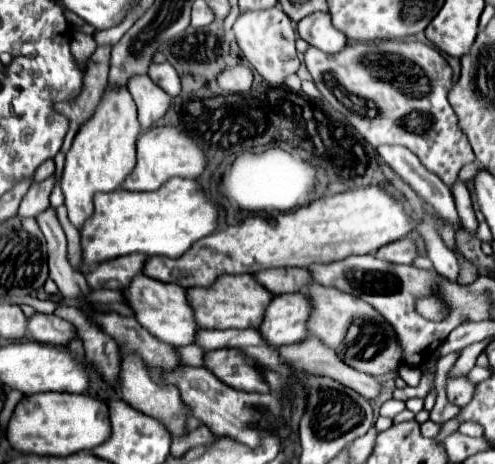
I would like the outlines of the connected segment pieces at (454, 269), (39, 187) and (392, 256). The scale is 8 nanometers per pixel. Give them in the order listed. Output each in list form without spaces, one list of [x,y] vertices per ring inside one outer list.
[[[421,224],[421,228],[417,228],[417,232],[425,238],[425,246],[427,246],[427,254],[435,266],[435,270],[445,276],[451,282],[457,282],[459,276],[459,264],[457,258],[453,254],[453,250],[449,250],[445,246],[445,242],[441,240],[441,236],[437,234],[437,230],[433,228],[433,224]]]
[[[55,176],[53,178],[47,178],[45,182],[37,184],[33,182],[29,192],[25,194],[19,210],[17,210],[17,218],[35,218],[39,216],[43,210],[49,208],[49,194],[53,190],[53,184],[55,184]]]
[[[405,238],[405,240],[397,240],[393,244],[387,244],[385,248],[379,248],[375,252],[377,258],[393,262],[393,264],[413,264],[415,258],[419,256],[417,244],[413,238]]]

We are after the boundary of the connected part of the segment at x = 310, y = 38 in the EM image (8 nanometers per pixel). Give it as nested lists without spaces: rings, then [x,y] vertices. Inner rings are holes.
[[[315,12],[313,16],[307,16],[305,20],[301,20],[297,30],[299,30],[299,36],[307,44],[319,48],[325,54],[337,54],[347,44],[347,36],[343,32],[339,32],[333,26],[331,16],[323,14],[323,12]]]

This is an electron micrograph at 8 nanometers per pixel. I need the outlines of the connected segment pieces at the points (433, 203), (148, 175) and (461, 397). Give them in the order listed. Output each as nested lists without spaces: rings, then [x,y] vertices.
[[[381,146],[379,156],[449,224],[459,224],[455,202],[447,184],[443,184],[433,172],[429,172],[421,160],[401,146]]]
[[[157,126],[149,132],[141,134],[137,140],[137,166],[131,176],[125,180],[123,188],[133,192],[151,192],[159,190],[169,178],[183,176],[183,178],[197,178],[205,172],[209,160],[205,152],[193,142],[187,134],[177,130],[175,126]]]
[[[463,374],[463,376],[447,376],[447,386],[445,386],[447,398],[449,398],[451,404],[455,404],[459,408],[467,406],[473,400],[475,388],[477,388],[477,384],[471,382],[467,374]]]

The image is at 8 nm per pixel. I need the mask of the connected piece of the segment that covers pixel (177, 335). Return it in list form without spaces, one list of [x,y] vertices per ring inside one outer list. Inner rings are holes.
[[[141,274],[137,276],[137,280],[133,280],[133,284],[129,284],[129,288],[125,288],[125,296],[129,306],[135,310],[139,324],[143,328],[149,328],[149,332],[153,332],[153,336],[157,336],[159,340],[165,340],[175,348],[189,346],[195,342],[201,326],[195,320],[195,312],[187,300],[185,288],[179,288],[177,284],[161,284]]]

